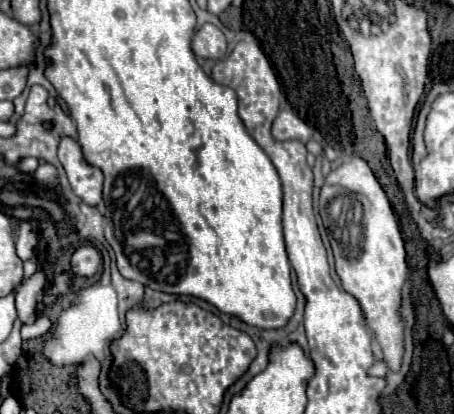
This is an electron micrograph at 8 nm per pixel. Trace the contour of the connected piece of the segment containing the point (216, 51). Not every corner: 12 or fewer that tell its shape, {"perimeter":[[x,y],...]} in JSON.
{"perimeter":[[206,23],[192,39],[202,59],[222,59],[226,39],[216,25]]}

